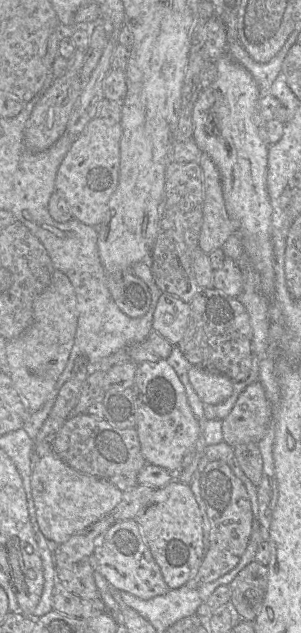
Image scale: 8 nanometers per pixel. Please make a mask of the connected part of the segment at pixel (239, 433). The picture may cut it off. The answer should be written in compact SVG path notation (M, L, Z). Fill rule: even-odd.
M253 382L243 390L230 414L222 420L223 442L233 448L240 444L257 444L274 413L275 409L261 382Z

